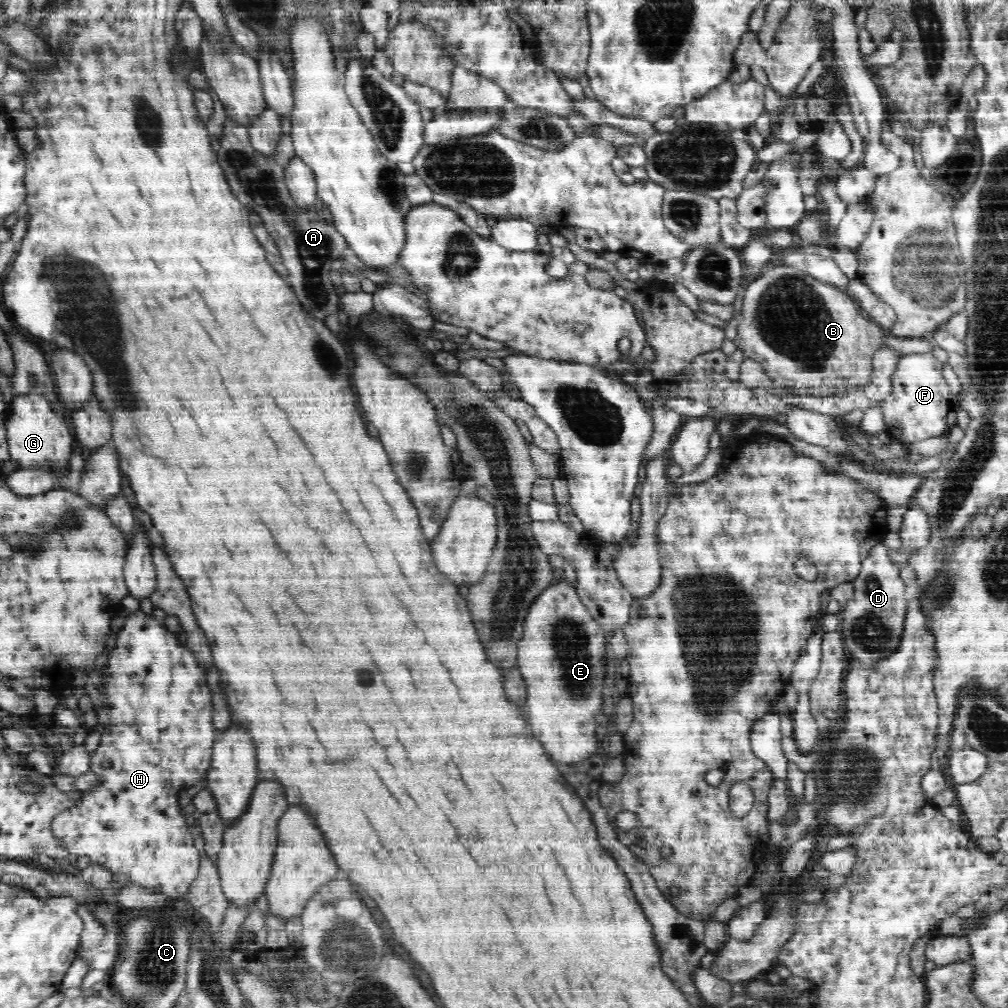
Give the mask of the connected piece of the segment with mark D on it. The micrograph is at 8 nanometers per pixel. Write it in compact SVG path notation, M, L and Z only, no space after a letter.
M885 542L876 544L862 560L860 575L853 582L853 597L840 610L841 633L846 650L850 650L850 654L866 666L894 654L899 647L907 615L907 601L904 598L906 585L900 571L890 558Z

